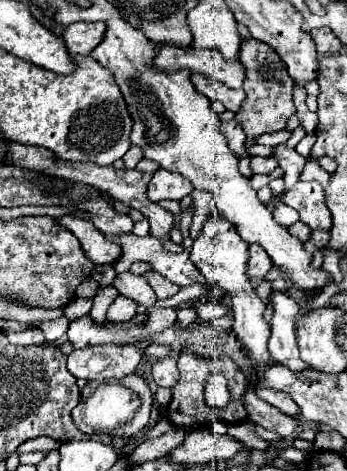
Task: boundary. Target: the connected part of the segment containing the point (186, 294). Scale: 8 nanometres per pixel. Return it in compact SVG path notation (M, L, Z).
M194 284L191 286L182 287L177 294L170 298L157 300L154 306L175 308L179 305L179 303L190 299L195 299L200 295L208 295L209 298L212 298L212 292L207 289L205 284Z

